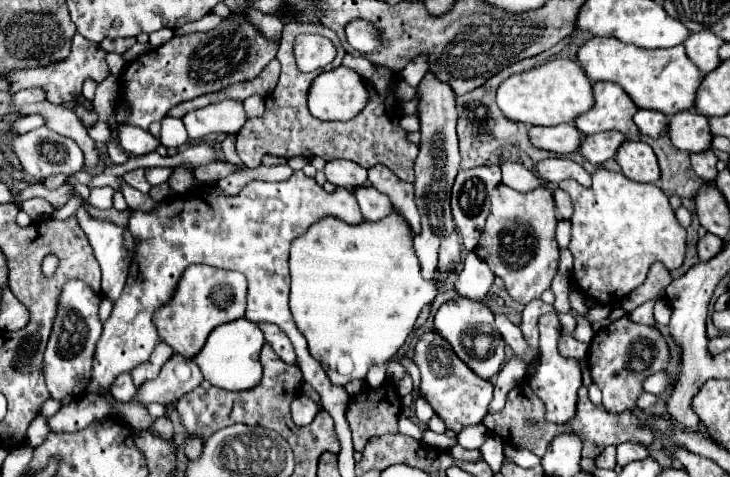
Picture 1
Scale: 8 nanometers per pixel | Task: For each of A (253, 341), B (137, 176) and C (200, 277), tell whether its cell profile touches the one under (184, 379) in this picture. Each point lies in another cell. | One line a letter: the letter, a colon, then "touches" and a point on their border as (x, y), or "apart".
A: touches (198, 368)
B: apart
C: touches (182, 355)

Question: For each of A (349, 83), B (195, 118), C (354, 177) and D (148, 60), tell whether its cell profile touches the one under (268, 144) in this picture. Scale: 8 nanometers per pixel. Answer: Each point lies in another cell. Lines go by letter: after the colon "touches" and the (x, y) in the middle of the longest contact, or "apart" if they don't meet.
A: touches (329, 70)
B: touches (241, 126)
C: touches (350, 160)
D: touches (278, 48)

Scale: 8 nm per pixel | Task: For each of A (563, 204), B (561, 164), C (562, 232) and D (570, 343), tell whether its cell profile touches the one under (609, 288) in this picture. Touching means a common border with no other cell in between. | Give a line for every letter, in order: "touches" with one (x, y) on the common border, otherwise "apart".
A: touches (570, 200)
B: touches (578, 182)
C: touches (570, 234)
D: apart

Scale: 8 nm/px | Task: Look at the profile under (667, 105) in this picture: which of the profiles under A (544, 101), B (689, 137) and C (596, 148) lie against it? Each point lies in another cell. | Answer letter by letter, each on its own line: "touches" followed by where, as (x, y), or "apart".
A: touches (584, 71)
B: touches (682, 111)
C: apart

